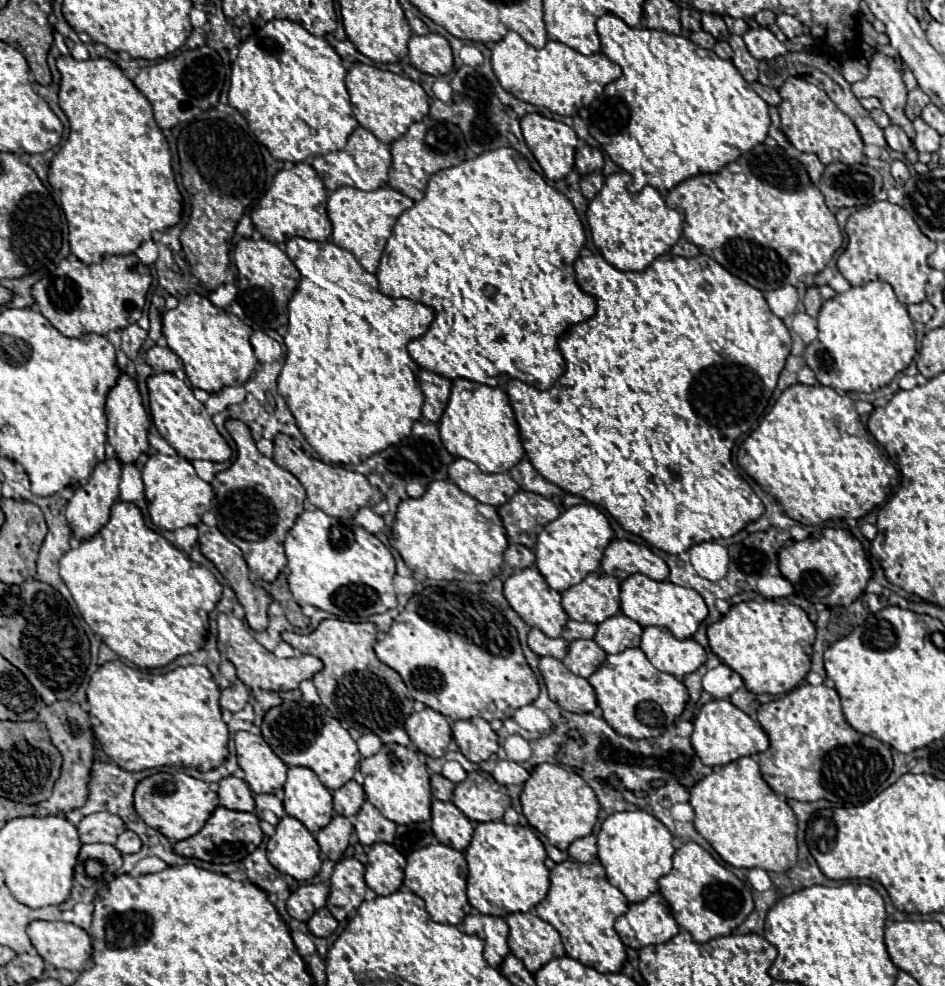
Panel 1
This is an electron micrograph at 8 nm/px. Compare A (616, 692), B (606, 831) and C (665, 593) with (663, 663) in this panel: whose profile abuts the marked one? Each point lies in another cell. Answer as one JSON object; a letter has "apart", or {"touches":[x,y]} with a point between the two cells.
{"A":{"touches":[655,666]},"B":"apart","C":{"touches":[668,630]}}

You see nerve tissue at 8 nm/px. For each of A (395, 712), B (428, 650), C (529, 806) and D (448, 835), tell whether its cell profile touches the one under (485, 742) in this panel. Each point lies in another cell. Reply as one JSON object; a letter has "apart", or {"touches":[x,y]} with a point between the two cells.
{"A":"apart","B":{"touches":[471,717]},"C":"apart","D":"apart"}

